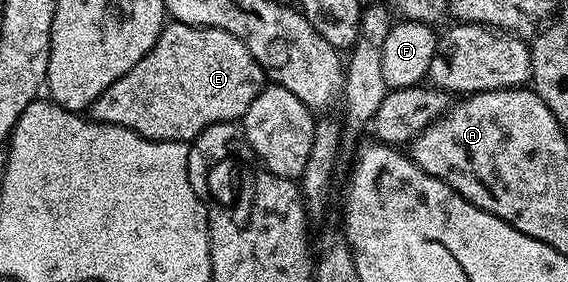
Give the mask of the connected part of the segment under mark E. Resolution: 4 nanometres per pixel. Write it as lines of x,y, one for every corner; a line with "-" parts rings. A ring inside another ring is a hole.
167,21
156,44
88,107
93,121
123,126
154,142
193,143
217,122
237,123
267,81
266,71
232,32

